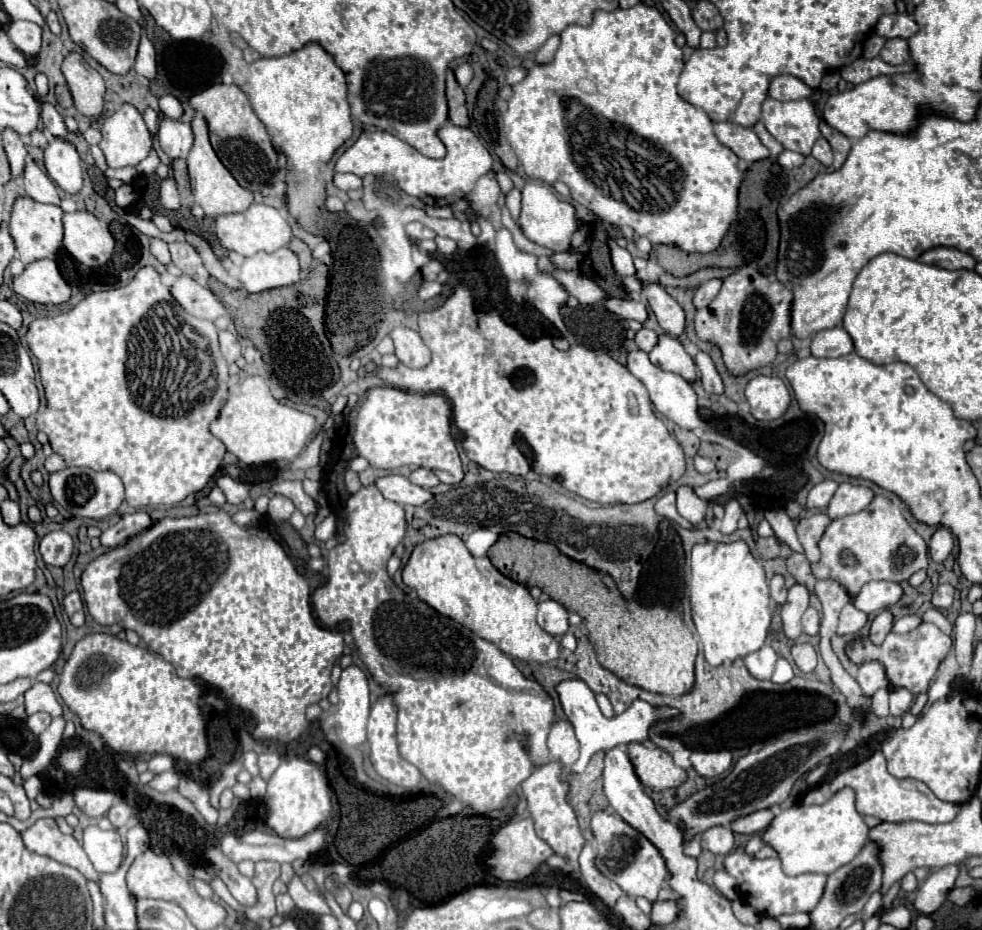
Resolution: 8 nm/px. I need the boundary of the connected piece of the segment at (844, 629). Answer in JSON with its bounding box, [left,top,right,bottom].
[835,604,869,636]

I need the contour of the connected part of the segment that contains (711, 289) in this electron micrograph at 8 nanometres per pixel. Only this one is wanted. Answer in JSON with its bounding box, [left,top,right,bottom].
[693,280,721,308]

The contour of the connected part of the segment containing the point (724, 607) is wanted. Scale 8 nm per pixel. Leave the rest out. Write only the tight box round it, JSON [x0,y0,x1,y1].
[691,527,771,666]

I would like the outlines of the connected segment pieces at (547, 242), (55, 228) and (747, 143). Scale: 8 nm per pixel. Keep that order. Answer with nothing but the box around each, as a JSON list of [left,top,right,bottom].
[[517,182,579,252],[9,198,63,266],[715,122,769,162]]

